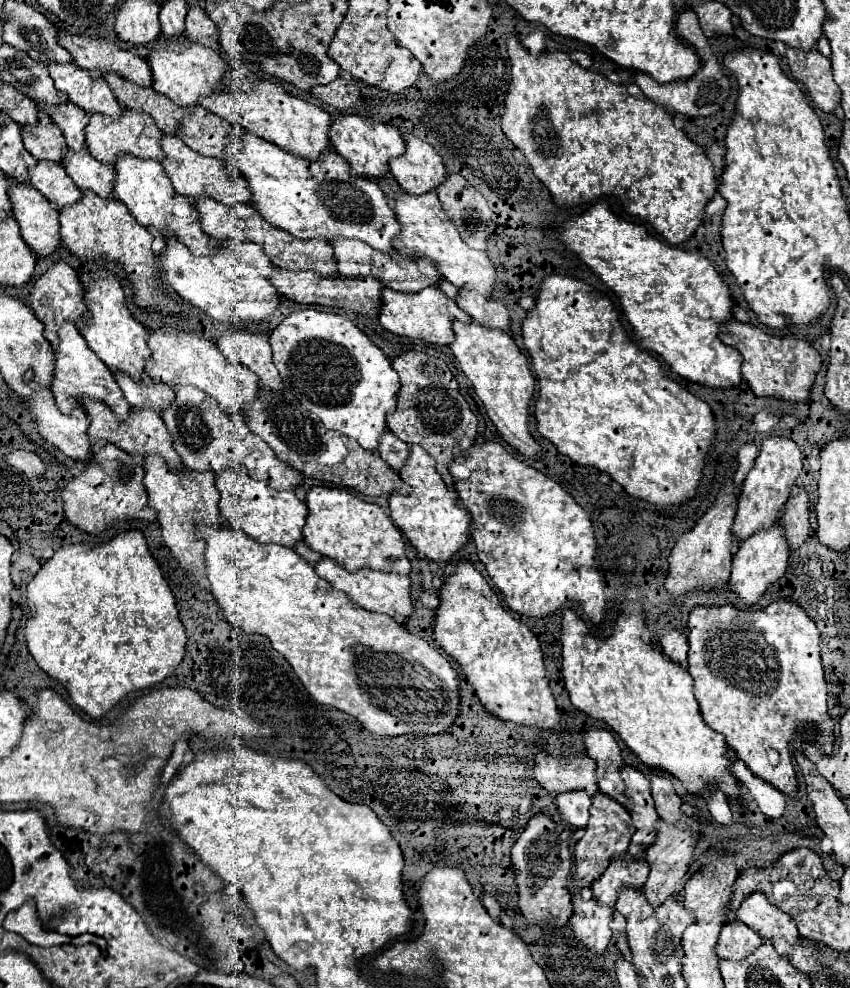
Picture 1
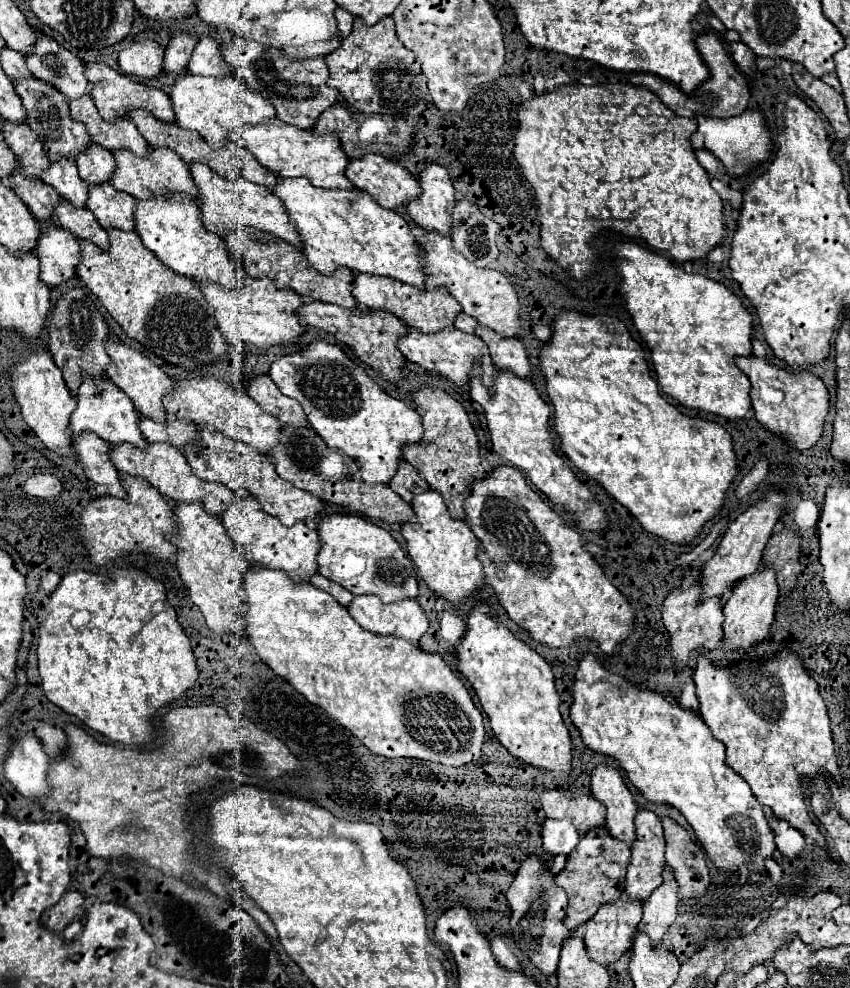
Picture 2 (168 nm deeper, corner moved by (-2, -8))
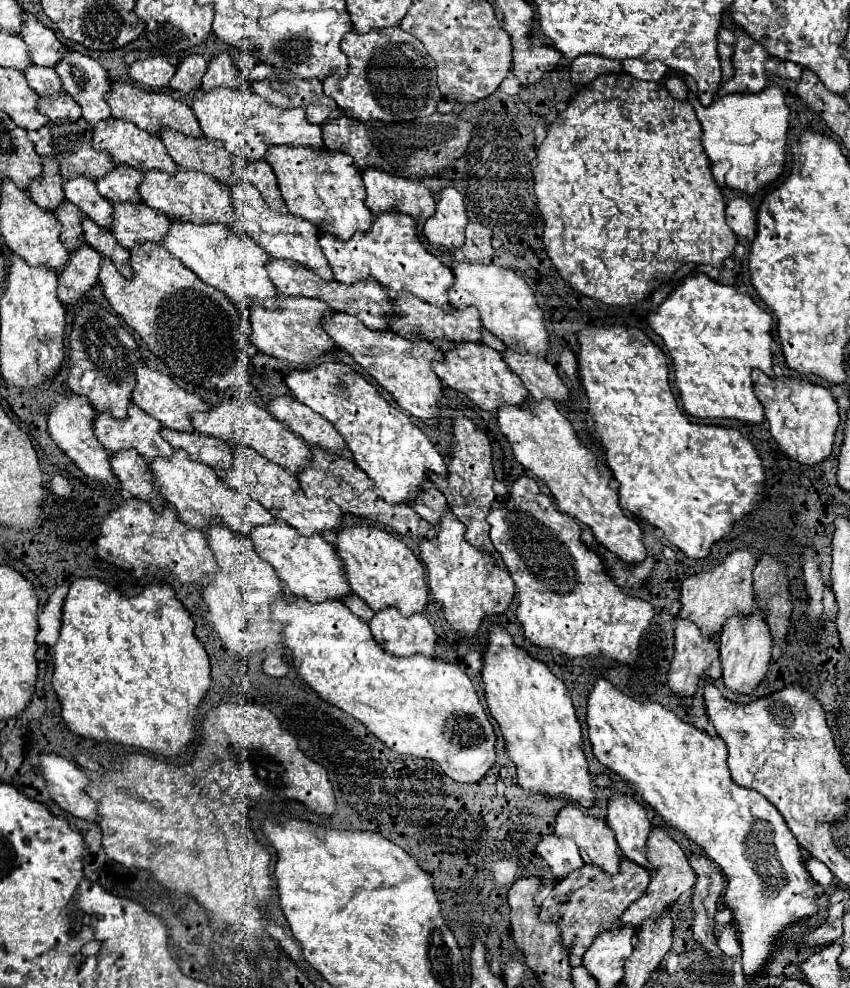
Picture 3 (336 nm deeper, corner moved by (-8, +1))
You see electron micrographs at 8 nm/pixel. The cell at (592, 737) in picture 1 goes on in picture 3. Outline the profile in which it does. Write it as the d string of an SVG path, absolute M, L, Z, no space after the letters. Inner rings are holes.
M613 793L607 805L607 823L611 823L623 855L651 871L653 865L645 857L645 843L651 831L647 809L625 793Z

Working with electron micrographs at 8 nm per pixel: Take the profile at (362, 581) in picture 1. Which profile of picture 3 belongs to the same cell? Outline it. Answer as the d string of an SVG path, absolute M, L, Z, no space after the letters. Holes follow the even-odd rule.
M397 607L381 609L369 621L371 633L393 655L433 655L437 635L423 613L403 617Z

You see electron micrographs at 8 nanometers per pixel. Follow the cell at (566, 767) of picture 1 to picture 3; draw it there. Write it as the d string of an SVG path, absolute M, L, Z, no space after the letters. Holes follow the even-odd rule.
M565 803L555 817L555 833L573 837L585 863L597 863L601 869L617 873L621 853L605 819L587 815L575 803Z

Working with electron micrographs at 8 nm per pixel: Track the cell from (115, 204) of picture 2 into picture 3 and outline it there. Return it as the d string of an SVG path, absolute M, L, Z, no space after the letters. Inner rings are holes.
M113 203L113 223L111 223L111 233L115 239L125 245L125 249L131 249L133 245L151 245L151 243L161 243L169 219L161 215L159 211L151 209L145 203Z

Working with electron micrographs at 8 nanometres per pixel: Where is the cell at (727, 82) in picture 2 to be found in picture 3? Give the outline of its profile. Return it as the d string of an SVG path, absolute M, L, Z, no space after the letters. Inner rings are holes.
M679 75L665 77L665 79L663 79L663 85L667 87L667 91L669 91L673 97L677 97L677 99L681 99L681 101L688 100L689 90L685 81L683 81L683 77L679 77Z

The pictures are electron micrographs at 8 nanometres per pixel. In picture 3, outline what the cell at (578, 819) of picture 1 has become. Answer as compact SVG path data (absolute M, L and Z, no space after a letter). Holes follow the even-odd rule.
M549 833L537 843L537 851L551 867L555 879L563 879L569 871L581 867L583 863L579 847L571 837L559 837L555 833Z

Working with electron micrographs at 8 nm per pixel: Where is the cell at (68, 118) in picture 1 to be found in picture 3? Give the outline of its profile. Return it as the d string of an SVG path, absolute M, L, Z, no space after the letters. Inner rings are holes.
M117 163L105 177L95 179L97 191L111 203L121 203L125 199L141 199L137 195L137 183L141 183L141 173L125 163Z

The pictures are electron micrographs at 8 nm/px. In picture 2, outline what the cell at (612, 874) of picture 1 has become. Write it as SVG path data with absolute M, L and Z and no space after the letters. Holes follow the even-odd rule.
M617 900L613 904L601 906L599 912L587 924L583 924L585 926L583 942L587 946L587 952L589 952L591 960L609 968L625 952L629 952L631 946L633 946L633 938L637 934L637 924L641 920L641 912L643 912L643 904L641 902L631 902L631 900Z

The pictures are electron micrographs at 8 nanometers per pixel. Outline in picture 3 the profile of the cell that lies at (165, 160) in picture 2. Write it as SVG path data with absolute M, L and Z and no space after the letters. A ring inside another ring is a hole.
M177 165L177 173L165 173L159 169L141 171L141 183L137 187L145 205L165 213L167 217L177 217L185 221L217 221L217 223L233 223L233 205L229 199L227 185L215 181L209 173L193 171L183 165Z

